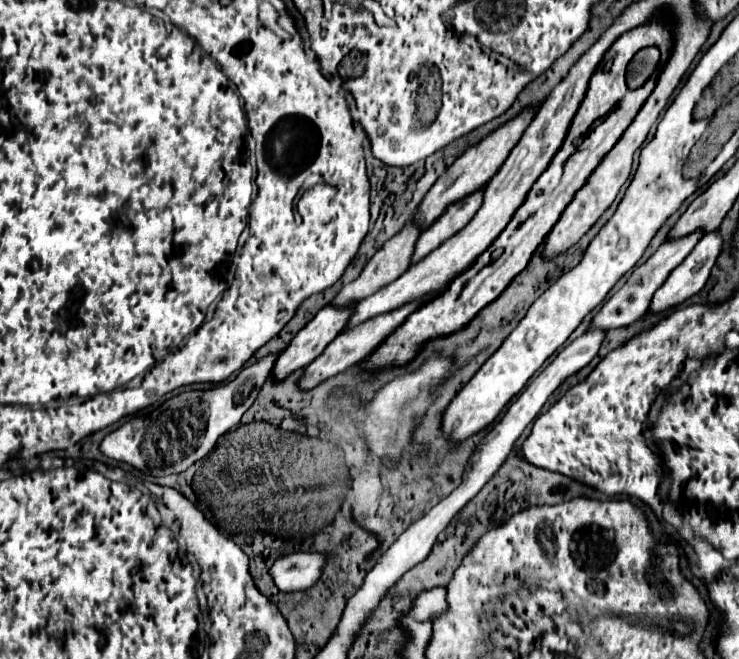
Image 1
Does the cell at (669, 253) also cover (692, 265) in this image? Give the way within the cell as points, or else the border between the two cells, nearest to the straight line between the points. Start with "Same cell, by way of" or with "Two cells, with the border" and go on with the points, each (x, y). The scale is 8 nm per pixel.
Two cells, with the border (649, 312), (654, 293), (664, 284), (670, 273), (690, 254), (690, 251), (694, 249), (705, 233)

